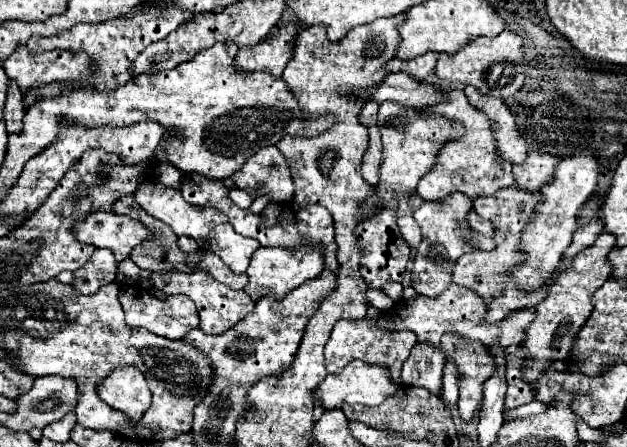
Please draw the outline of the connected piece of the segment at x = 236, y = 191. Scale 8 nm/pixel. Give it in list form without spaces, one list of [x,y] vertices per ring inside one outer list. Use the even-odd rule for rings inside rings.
[[[229,188],[229,198],[233,200],[233,204],[237,204],[239,208],[249,208],[253,202],[253,196],[249,196],[247,192],[243,192],[241,188]]]

